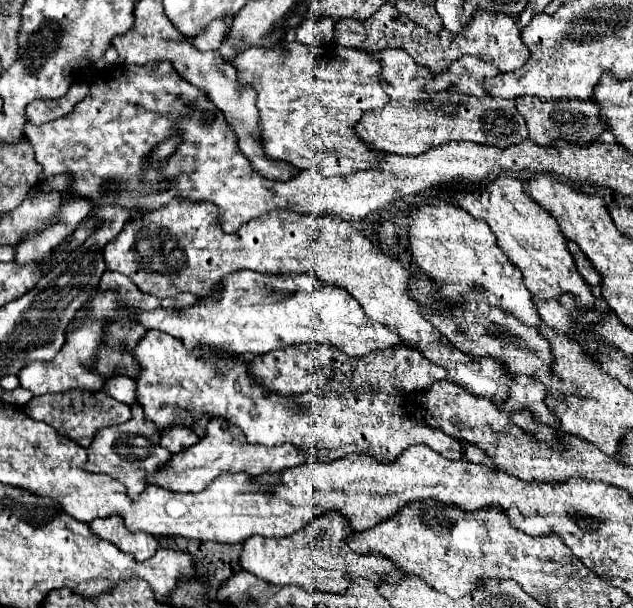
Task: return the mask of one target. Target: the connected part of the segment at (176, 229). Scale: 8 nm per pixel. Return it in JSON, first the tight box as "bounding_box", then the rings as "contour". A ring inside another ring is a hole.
{"bounding_box":[104,199,514,405],"contour":[[[172,199],[168,205],[164,205],[158,211],[144,213],[136,219],[130,219],[114,241],[110,241],[104,247],[104,261],[110,271],[118,271],[126,277],[130,277],[140,291],[146,291],[156,297],[174,297],[176,293],[188,291],[198,297],[206,297],[210,291],[218,289],[220,281],[238,269],[252,269],[260,273],[310,273],[324,285],[334,285],[346,289],[364,309],[364,313],[372,319],[394,331],[406,345],[412,349],[418,349],[426,359],[430,359],[434,365],[442,365],[446,369],[446,377],[470,391],[472,395],[478,397],[488,397],[496,405],[502,405],[508,399],[508,385],[514,379],[508,371],[506,365],[502,365],[500,359],[494,357],[470,357],[458,347],[454,347],[424,315],[422,303],[416,303],[408,295],[408,283],[412,279],[412,273],[402,267],[394,257],[382,253],[376,249],[364,233],[356,231],[352,223],[330,217],[330,215],[300,215],[296,211],[286,211],[280,209],[269,212],[268,214],[251,220],[240,227],[236,233],[228,235],[220,229],[220,217],[218,217],[218,207],[210,201],[190,201],[190,199]]]}

